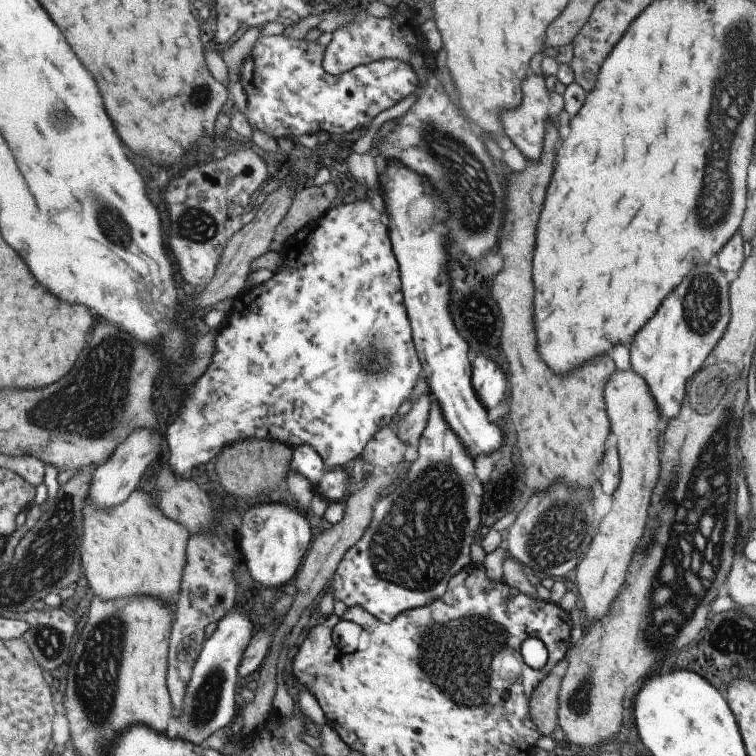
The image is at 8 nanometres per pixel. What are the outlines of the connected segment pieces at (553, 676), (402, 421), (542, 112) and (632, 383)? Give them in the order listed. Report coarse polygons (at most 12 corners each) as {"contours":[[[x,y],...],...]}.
{"contours":[[[563,657],[528,696],[539,736],[558,733]],[[429,391],[399,417],[395,436],[415,448],[429,414]],[[543,76],[521,84],[523,104],[501,114],[504,134],[539,160],[543,132],[564,110]],[[645,380],[603,386],[619,482],[575,567],[583,627],[609,610],[659,476]]]}

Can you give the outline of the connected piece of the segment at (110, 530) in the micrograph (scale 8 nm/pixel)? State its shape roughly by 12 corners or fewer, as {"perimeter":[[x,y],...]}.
{"perimeter":[[135,488],[81,508],[80,562],[101,600],[173,606],[189,532]]}

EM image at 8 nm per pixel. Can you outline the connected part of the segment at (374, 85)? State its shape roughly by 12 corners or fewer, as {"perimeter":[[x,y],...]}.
{"perimeter":[[259,36],[243,116],[295,142],[353,132],[411,94],[401,60],[329,76],[316,40]]}

